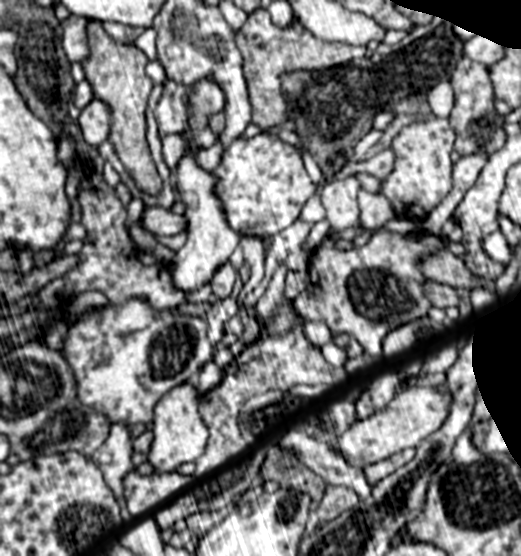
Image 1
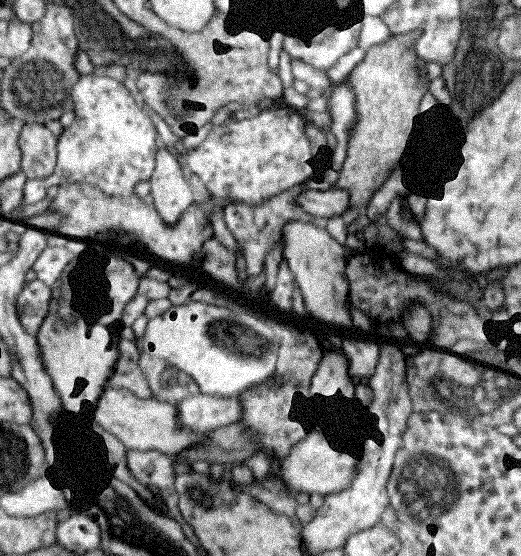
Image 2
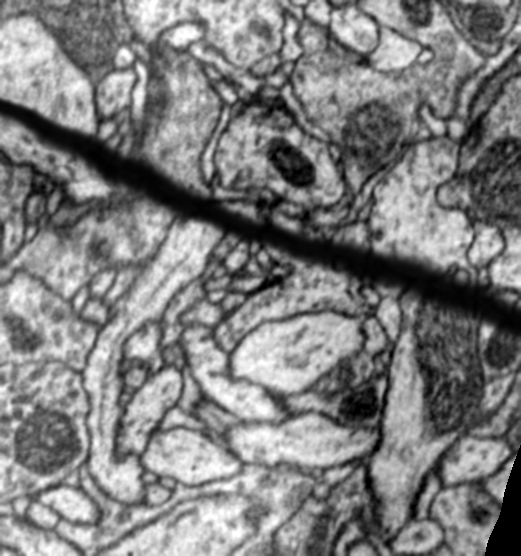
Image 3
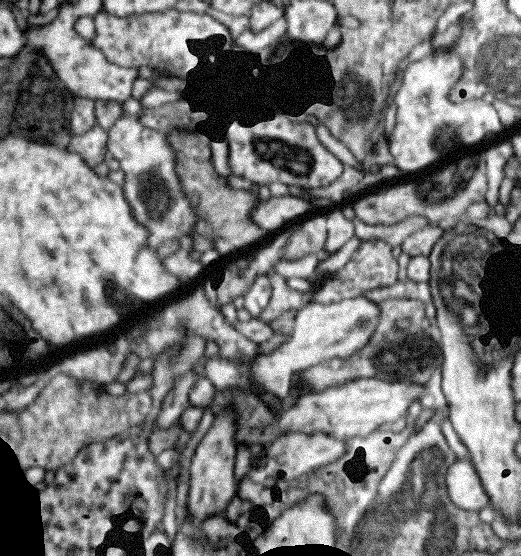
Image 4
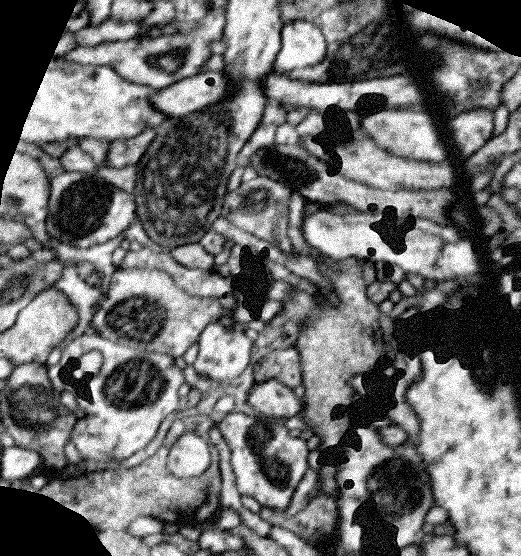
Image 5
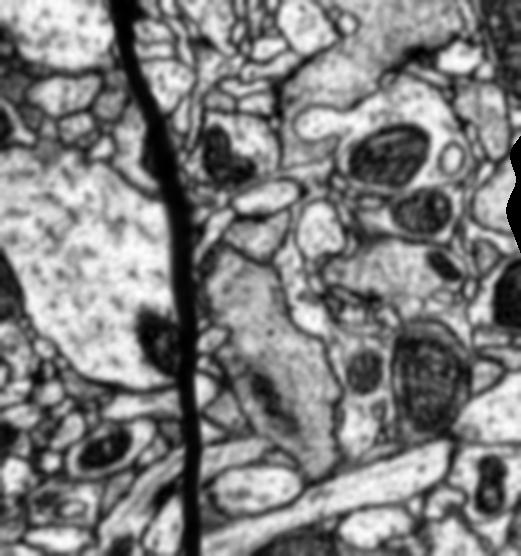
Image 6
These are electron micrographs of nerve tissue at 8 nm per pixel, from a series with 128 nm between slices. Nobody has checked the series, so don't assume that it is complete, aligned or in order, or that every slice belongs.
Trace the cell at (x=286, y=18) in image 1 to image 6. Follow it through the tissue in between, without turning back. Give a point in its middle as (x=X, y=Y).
(x=302, y=22)

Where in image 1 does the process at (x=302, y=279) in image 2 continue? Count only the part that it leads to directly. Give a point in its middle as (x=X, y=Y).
(x=211, y=240)

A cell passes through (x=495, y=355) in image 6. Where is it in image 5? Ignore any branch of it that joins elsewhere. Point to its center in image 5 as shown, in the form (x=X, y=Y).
(x=97, y=148)

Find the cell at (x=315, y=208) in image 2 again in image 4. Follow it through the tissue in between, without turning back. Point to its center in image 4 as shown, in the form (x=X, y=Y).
(x=276, y=216)

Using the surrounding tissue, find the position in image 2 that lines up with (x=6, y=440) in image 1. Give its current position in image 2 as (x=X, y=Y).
(x=500, y=405)

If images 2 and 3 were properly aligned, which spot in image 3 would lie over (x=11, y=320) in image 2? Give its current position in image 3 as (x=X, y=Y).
(x=503, y=372)

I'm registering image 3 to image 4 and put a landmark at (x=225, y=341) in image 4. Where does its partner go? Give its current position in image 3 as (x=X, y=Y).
(x=186, y=320)

